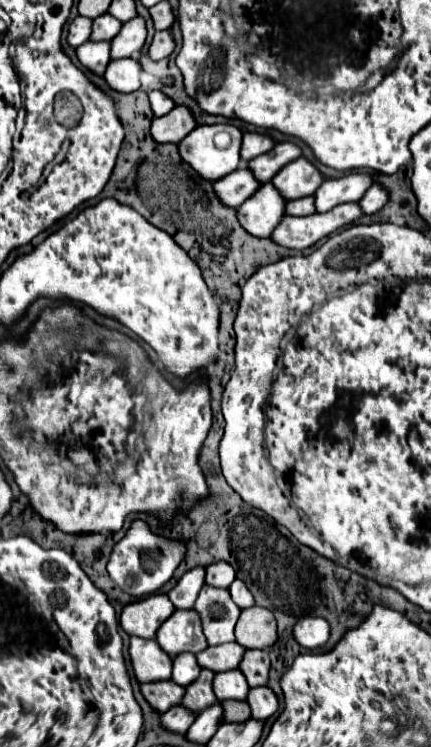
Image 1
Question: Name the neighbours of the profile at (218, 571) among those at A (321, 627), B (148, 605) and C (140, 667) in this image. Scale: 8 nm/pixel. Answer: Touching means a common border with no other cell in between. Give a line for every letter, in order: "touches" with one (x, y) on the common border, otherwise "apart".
A: apart
B: apart
C: apart

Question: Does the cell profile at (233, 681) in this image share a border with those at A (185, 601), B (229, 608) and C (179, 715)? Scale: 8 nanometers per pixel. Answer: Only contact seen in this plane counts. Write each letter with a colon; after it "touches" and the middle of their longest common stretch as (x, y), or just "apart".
A: apart
B: apart
C: apart

